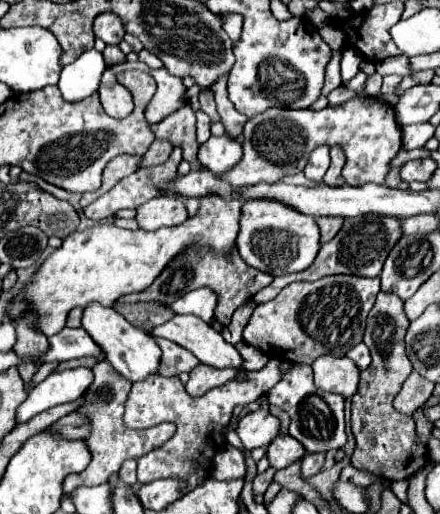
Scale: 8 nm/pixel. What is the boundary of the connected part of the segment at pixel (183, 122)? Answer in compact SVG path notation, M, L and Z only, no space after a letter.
M189 104L153 124L151 130L159 140L167 140L173 146L179 146L183 150L183 158L201 170L201 164L197 162L199 144L195 140L195 112Z

